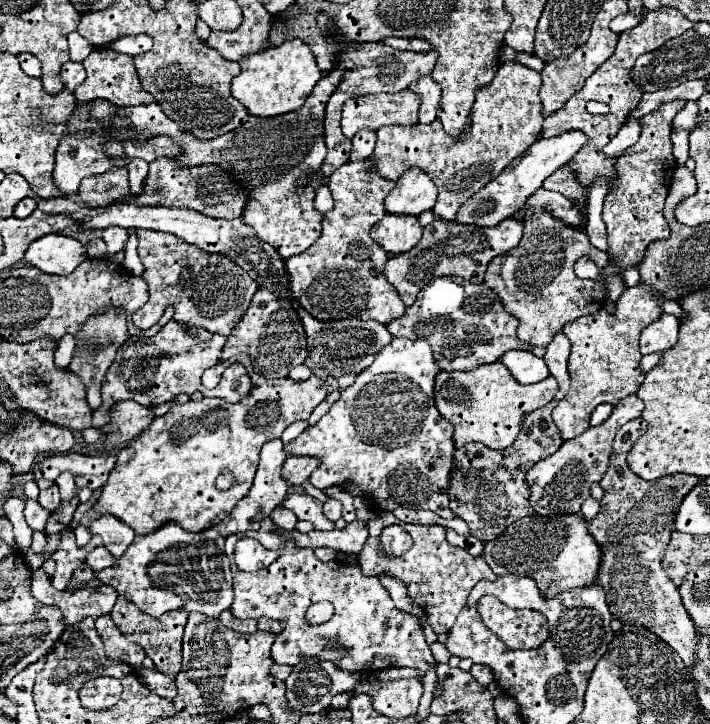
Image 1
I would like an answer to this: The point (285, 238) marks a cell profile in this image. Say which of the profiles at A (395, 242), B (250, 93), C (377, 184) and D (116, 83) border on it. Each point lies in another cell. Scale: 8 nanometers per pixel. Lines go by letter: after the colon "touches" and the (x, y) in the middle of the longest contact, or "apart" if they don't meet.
A: apart
B: touches (292, 110)
C: touches (313, 243)
D: touches (120, 106)

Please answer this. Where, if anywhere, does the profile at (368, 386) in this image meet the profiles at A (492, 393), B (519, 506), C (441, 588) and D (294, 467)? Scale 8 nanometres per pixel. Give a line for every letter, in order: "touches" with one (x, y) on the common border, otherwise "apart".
A: touches (441, 413)
B: touches (450, 484)
C: touches (384, 510)
D: touches (308, 457)

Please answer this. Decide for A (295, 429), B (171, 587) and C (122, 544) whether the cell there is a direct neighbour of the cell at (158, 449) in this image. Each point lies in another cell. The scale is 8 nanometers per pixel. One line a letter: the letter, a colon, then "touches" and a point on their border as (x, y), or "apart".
A: touches (291, 424)
B: touches (179, 526)
C: touches (119, 521)

